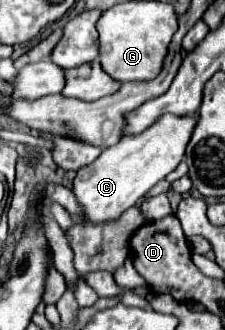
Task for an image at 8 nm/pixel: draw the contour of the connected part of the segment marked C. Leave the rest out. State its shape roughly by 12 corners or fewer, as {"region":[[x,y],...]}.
{"region":[[165,115],[73,179],[89,223],[117,221],[183,161],[195,117]]}

